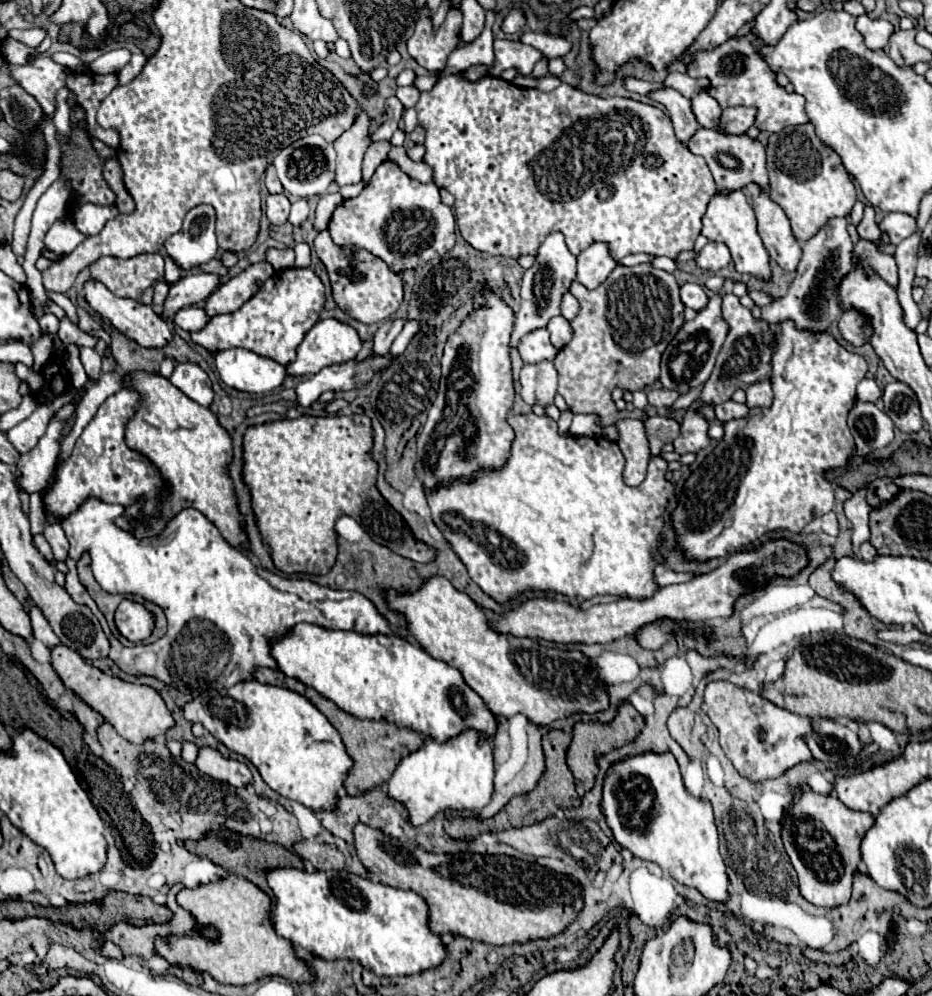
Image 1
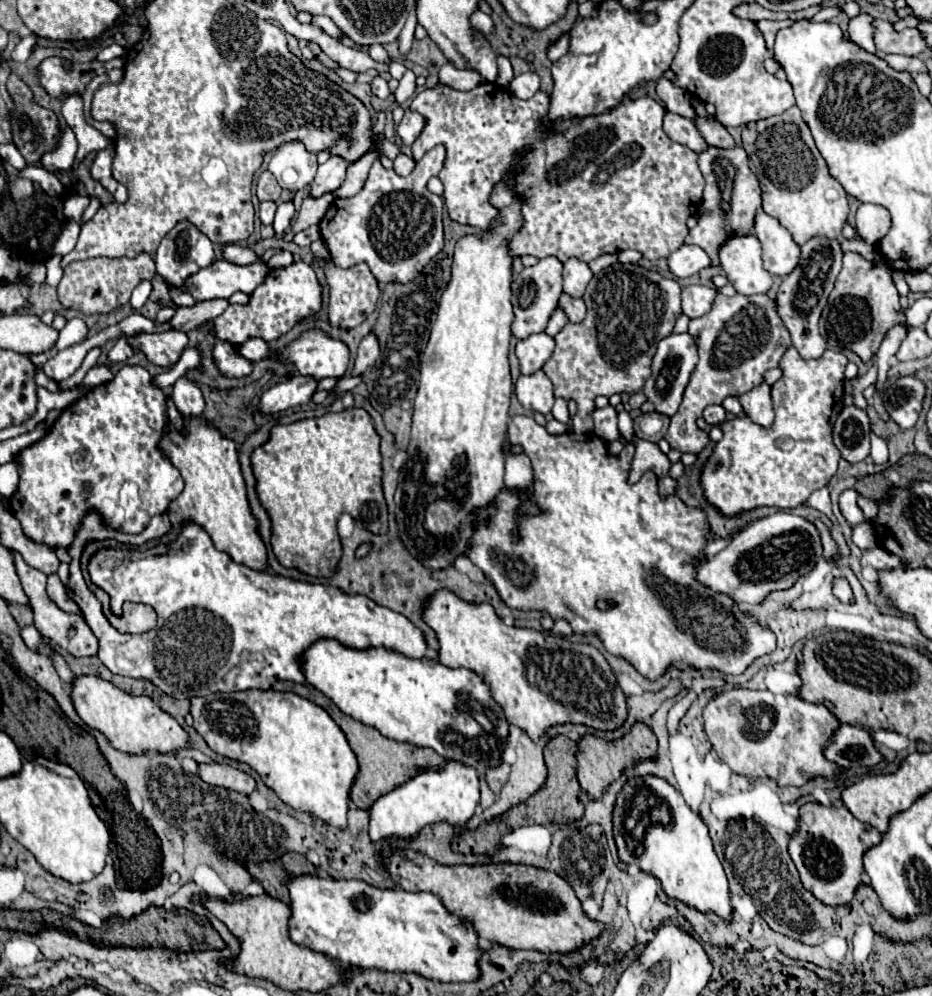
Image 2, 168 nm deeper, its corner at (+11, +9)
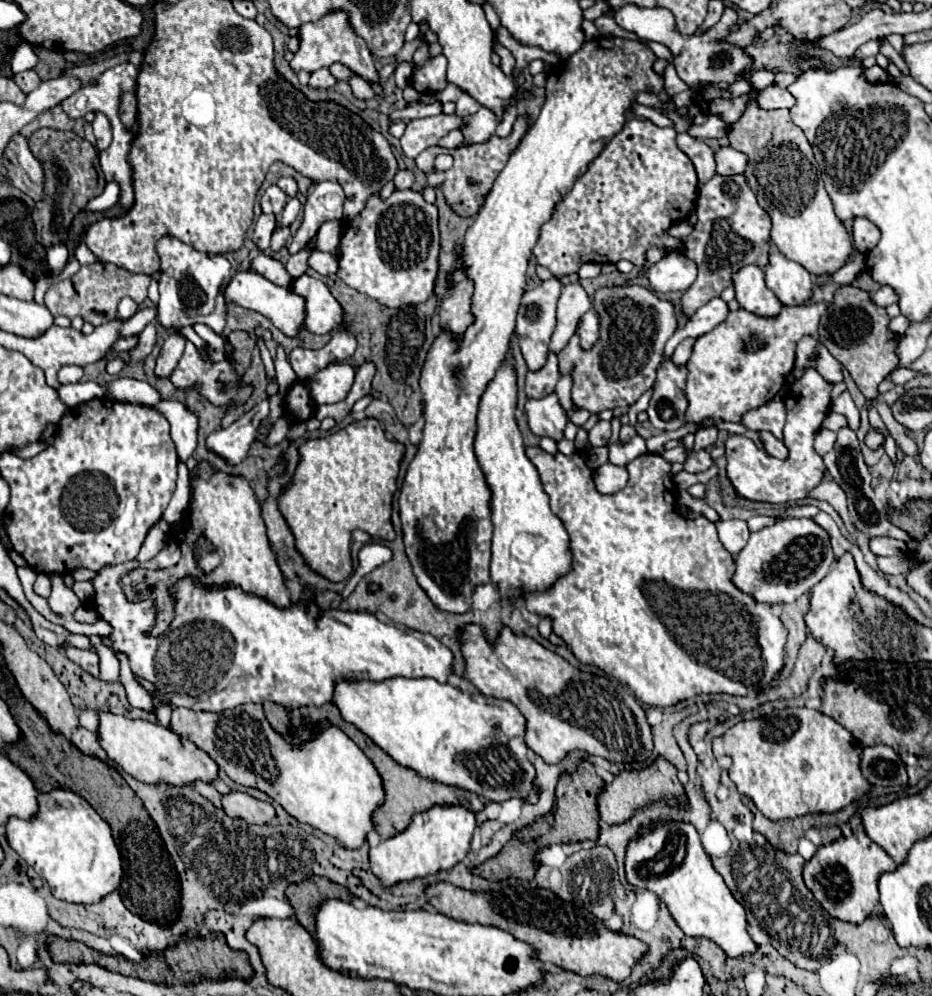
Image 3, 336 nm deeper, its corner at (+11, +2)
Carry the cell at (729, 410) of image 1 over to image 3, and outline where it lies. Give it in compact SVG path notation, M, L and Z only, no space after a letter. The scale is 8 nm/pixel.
M708 426L708 428L702 428L696 432L696 442L694 442L694 448L696 450L708 450L718 438L718 430L714 426Z

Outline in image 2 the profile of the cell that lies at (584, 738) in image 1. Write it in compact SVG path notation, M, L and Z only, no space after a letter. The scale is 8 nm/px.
M636 723L626 737L622 737L620 741L614 741L614 743L608 743L600 737L594 737L594 735L586 735L582 739L582 743L578 745L578 781L580 781L584 799L586 801L600 799L604 789L610 783L614 783L626 767L632 767L638 761L656 759L656 753L658 753L656 735L644 723Z

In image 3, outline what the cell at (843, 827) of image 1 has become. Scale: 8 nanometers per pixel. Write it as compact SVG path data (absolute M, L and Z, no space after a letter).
M864 832L842 836L830 844L818 848L818 852L804 864L802 876L806 888L814 894L814 898L822 904L822 908L844 922L860 924L866 916L876 910L878 904L878 878L880 872L890 872L896 868L896 862L874 844Z

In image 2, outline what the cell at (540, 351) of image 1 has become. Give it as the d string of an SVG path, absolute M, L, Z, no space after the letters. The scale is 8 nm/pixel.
M536 333L524 341L518 341L516 355L520 359L522 375L532 375L538 369L542 369L548 357L552 357L552 351L554 351L554 339L546 333Z

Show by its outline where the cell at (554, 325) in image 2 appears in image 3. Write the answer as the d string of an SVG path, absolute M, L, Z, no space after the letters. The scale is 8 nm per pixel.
M568 282L558 300L558 324L550 340L550 350L558 354L576 332L576 324L584 312L592 308L590 298L580 282Z

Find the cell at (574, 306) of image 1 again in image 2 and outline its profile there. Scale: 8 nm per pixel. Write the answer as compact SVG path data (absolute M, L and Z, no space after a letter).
M566 293L560 295L560 307L566 311L566 315L570 317L572 323L580 323L586 317L586 305L582 299L572 299Z

